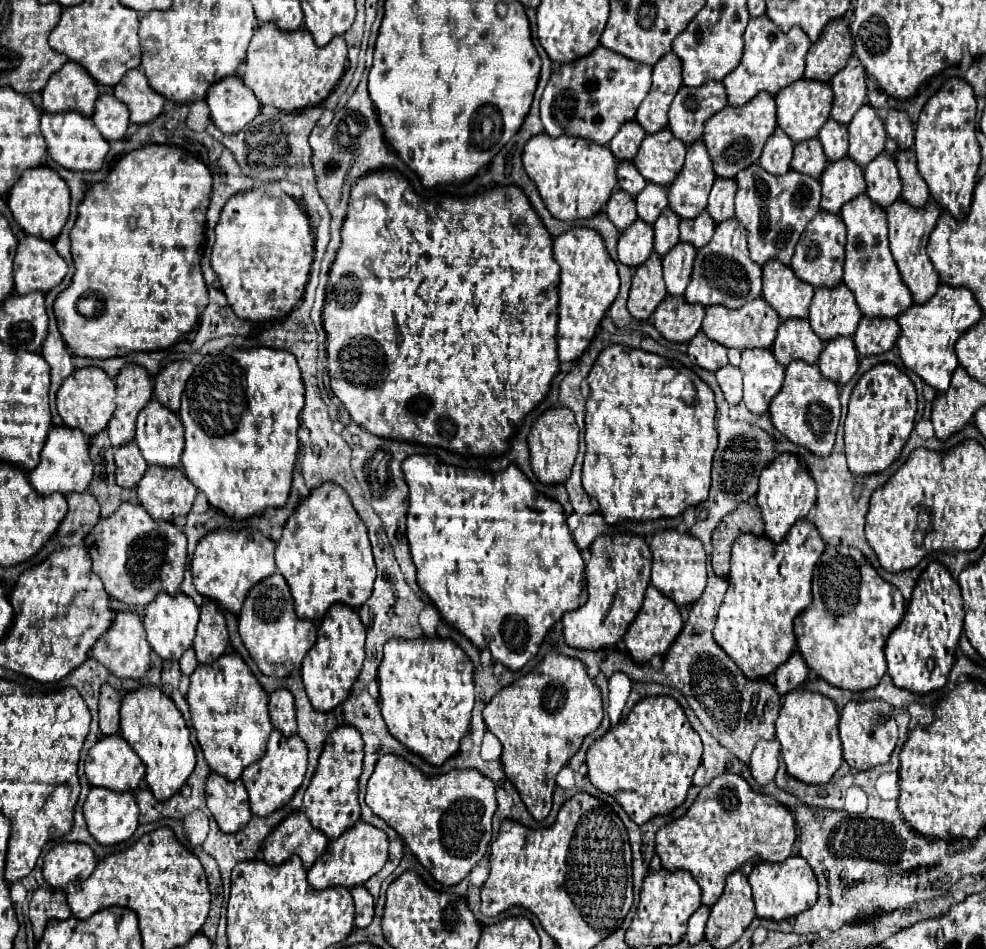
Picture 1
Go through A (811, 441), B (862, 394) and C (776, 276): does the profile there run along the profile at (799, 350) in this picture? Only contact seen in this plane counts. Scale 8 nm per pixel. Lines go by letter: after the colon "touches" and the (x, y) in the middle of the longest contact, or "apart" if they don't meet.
A: touches (801, 361)
B: apart
C: touches (794, 318)

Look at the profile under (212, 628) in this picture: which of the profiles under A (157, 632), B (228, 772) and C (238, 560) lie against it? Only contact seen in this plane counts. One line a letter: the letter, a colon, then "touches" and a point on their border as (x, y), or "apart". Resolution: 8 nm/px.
A: touches (196, 627)
B: touches (216, 659)
C: touches (216, 602)

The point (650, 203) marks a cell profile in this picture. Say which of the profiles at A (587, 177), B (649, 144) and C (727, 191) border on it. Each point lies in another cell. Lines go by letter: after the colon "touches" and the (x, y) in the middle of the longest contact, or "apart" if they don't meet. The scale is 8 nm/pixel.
A: apart
B: touches (657, 183)
C: apart

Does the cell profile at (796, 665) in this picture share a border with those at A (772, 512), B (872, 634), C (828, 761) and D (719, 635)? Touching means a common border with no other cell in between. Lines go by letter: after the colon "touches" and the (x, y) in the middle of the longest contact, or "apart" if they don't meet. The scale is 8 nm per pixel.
A: apart
B: touches (804, 659)
C: touches (791, 691)
D: touches (784, 661)

